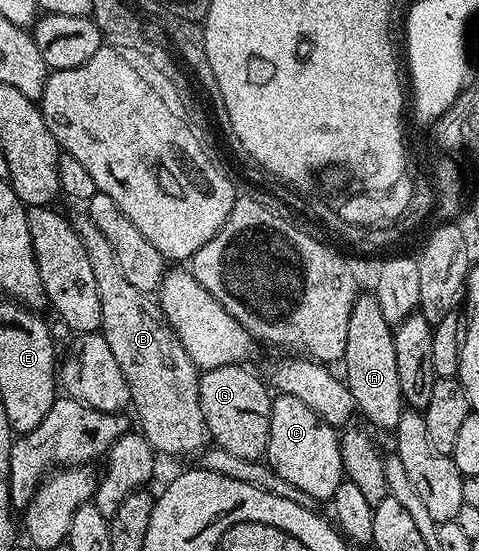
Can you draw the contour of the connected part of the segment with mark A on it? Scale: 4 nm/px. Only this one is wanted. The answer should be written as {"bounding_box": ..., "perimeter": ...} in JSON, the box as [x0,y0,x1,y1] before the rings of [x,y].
{"bounding_box":[342,292,406,430],"perimeter":[[[361,292],[350,311],[350,324],[346,327],[346,351],[342,365],[348,368],[346,382],[353,395],[359,416],[368,417],[372,425],[395,430],[398,419],[406,412],[402,387],[398,387],[398,359],[392,338],[394,327],[382,315],[378,299],[371,292]]]}

